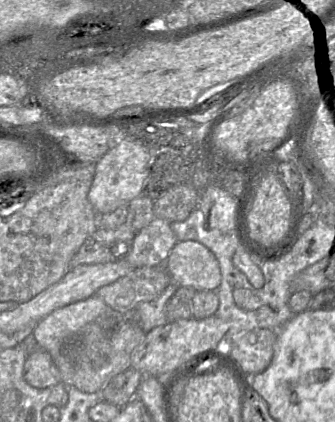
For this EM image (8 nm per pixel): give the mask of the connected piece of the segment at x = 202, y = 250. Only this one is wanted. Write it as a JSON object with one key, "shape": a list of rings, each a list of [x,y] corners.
{"shape":[[[177,241],[165,268],[177,286],[196,290],[215,290],[222,279],[214,254],[196,241]]]}

